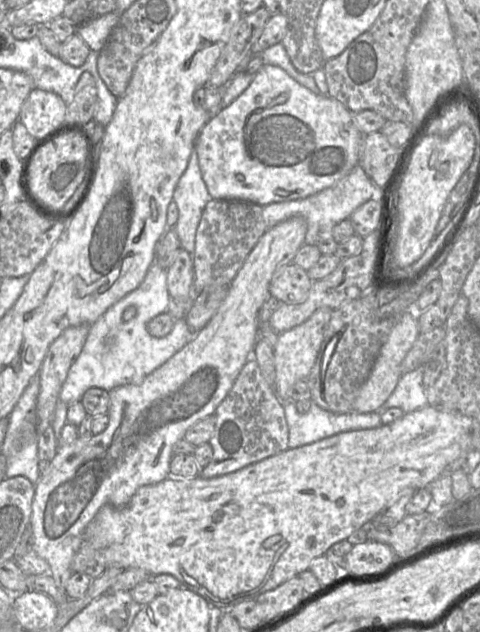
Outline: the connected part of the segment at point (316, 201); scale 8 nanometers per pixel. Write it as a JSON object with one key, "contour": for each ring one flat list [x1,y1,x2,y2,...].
{"contour":[[360,164,351,172,334,184,314,195,304,199,271,203,263,206,263,220,267,229,272,228,282,221,294,216,303,217,307,222,307,232,304,244,317,245,323,236,332,236,333,227,344,219,349,219,351,214,362,204,371,199,374,193,374,183,365,173]]}

